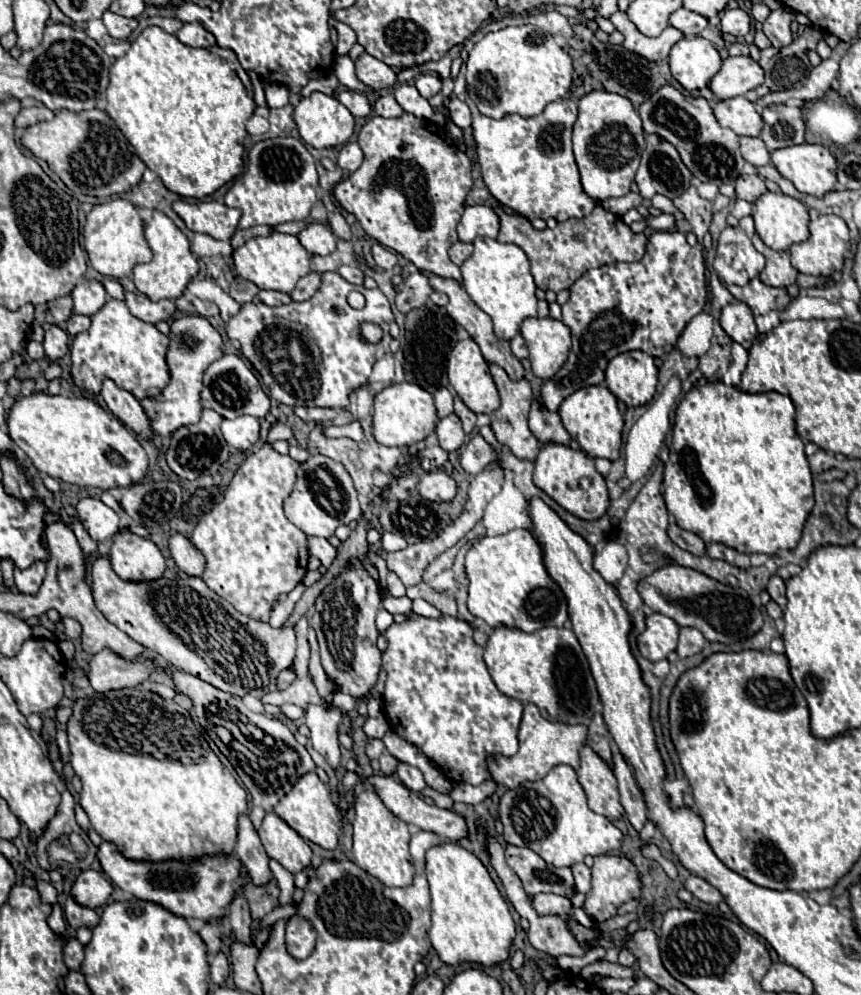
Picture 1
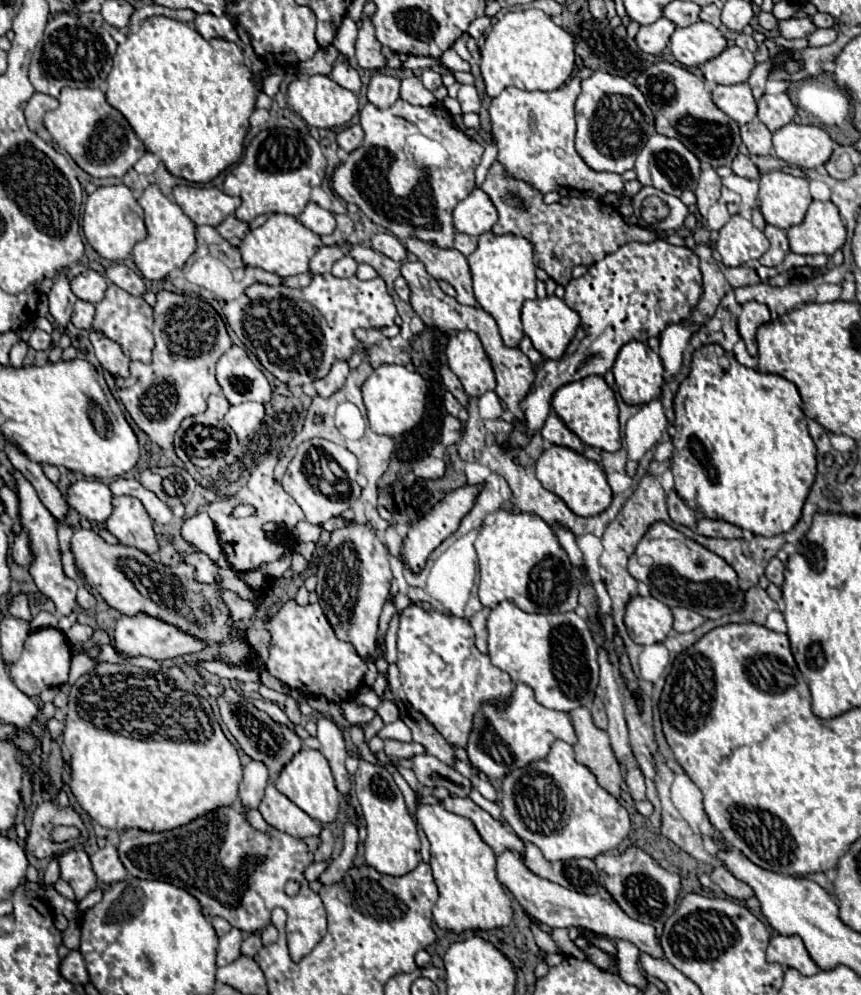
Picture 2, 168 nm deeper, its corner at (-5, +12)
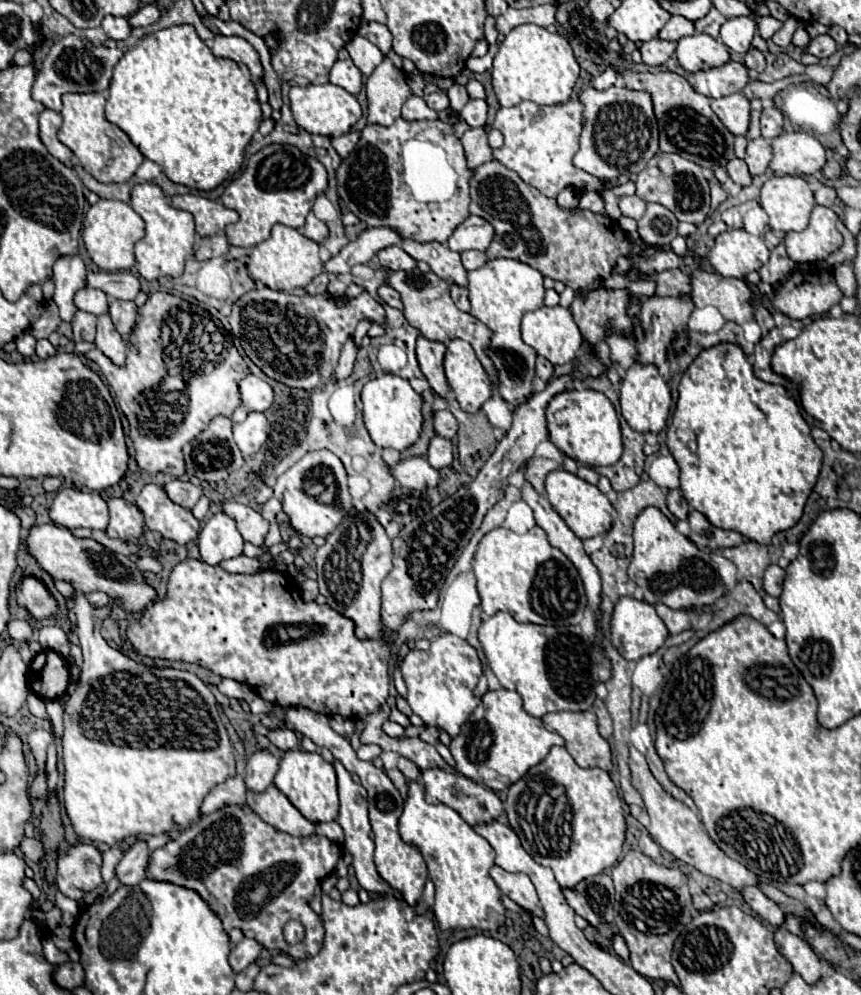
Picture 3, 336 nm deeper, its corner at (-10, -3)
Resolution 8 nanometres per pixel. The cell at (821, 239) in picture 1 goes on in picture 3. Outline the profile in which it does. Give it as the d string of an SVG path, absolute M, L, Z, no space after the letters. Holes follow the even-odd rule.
M816 205L810 215L810 225L804 231L786 233L784 245L786 245L788 257L796 263L826 259L842 245L842 235L836 229L836 223L838 223L838 217L830 207Z

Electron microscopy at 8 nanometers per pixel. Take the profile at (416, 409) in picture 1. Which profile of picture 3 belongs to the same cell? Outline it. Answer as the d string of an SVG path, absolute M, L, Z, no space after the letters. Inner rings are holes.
M384 373L380 377L370 379L362 387L362 415L364 425L378 447L390 447L396 451L404 451L414 445L422 431L422 397L410 387L410 383L398 375Z

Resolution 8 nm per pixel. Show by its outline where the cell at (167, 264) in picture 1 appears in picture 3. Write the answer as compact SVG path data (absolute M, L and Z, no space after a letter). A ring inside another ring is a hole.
M156 183L134 185L130 191L130 205L146 223L146 235L134 245L138 273L148 281L156 281L162 275L180 277L186 257L194 253L196 231L192 215L188 211L172 207Z

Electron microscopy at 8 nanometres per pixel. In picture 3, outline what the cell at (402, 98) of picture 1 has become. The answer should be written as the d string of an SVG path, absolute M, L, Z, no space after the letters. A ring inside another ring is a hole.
M412 95L412 97L404 103L404 107L402 107L402 117L404 117L406 121L422 121L422 119L436 119L438 113L432 111L422 97Z

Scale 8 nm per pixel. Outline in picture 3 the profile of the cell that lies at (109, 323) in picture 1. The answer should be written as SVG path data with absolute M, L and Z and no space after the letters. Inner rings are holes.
M112 299L110 301L110 315L124 339L130 337L130 331L134 329L136 321L136 303L134 301L122 301L122 299Z

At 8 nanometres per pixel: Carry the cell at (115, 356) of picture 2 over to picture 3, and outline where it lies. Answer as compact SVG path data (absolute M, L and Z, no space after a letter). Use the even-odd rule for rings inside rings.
M104 313L104 315L98 317L98 331L96 331L96 341L94 343L114 363L118 363L118 365L124 363L128 345L122 339L122 335L116 331L116 327L114 327L114 323L112 323L112 319L110 319L108 313Z

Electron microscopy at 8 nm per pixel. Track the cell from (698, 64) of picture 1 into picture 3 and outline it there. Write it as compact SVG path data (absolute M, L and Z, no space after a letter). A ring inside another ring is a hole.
M694 33L690 37L680 39L676 55L680 65L690 73L720 67L730 61L728 47L706 33Z

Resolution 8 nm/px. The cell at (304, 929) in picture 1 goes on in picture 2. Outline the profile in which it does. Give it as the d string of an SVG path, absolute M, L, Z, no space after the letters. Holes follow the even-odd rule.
M227 806L211 814L205 814L193 820L191 824L181 826L179 830L169 830L161 834L143 832L143 830L123 830L119 834L117 852L131 876L141 880L163 880L177 888L183 888L199 900L205 916L221 916L233 928L239 928L243 932L263 930L271 922L271 910L277 906L283 908L287 912L287 944L289 950L295 952L295 962L299 962L303 956L307 956L307 952L311 952L311 948L315 948L315 944L323 938L323 932L327 932L323 902L313 890L309 890L309 884L303 878L303 870L313 862L313 850L317 848L317 844L319 844L317 836L297 840L275 828L271 828L271 834L263 834L255 830L251 824L247 824L241 812ZM291 878L301 886L297 896L285 894L285 884Z

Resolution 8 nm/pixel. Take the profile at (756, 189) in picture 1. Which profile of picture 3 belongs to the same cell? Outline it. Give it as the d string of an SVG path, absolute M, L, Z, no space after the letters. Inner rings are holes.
M738 157L732 159L732 163L728 163L726 171L728 171L730 179L738 185L750 185L750 181L752 181L752 175L750 175L744 159L738 159Z

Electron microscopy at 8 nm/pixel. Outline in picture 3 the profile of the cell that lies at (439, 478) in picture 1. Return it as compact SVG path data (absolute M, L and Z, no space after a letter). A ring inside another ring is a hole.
M424 457L402 459L394 465L388 465L388 469L392 471L392 477L396 477L402 487L410 487L410 489L436 487L440 481L438 471L430 467Z

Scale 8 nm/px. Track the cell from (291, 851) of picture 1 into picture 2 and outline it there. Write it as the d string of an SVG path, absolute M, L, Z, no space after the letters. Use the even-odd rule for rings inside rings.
M267 784L263 802L259 806L265 822L297 840L307 836L319 836L321 826L313 818L309 818L299 806L295 806L287 796L283 796L273 784Z

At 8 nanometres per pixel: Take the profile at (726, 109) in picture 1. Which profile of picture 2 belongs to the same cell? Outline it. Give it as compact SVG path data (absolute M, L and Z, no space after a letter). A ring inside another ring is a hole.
M747 82L733 86L715 86L713 102L737 124L749 124L757 116L757 102Z

